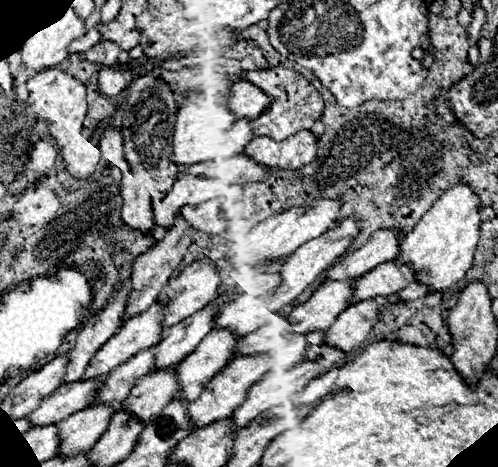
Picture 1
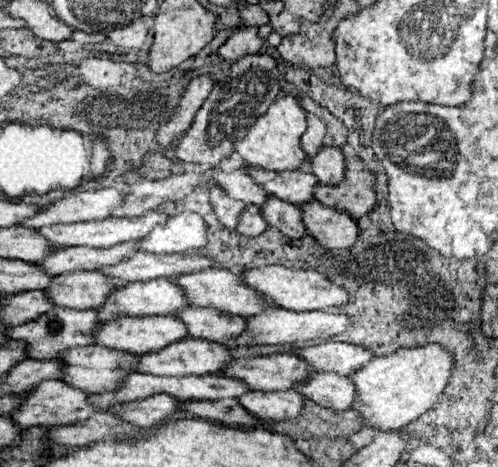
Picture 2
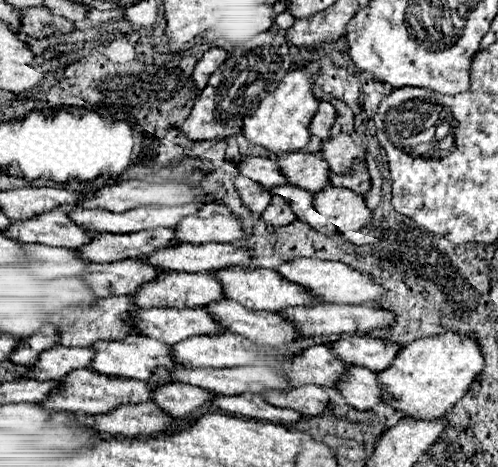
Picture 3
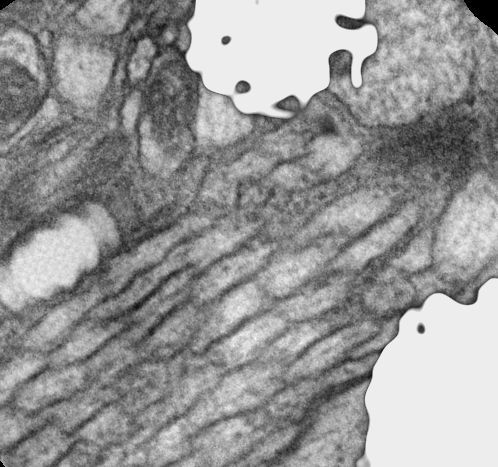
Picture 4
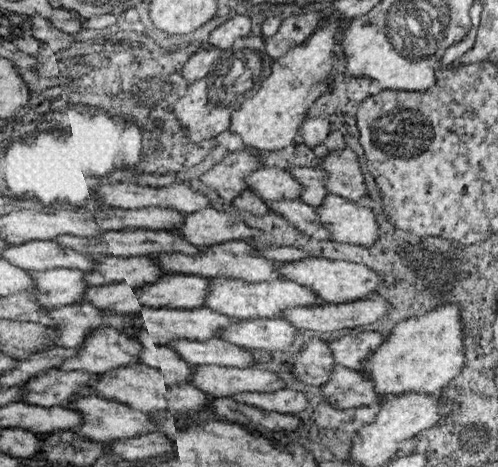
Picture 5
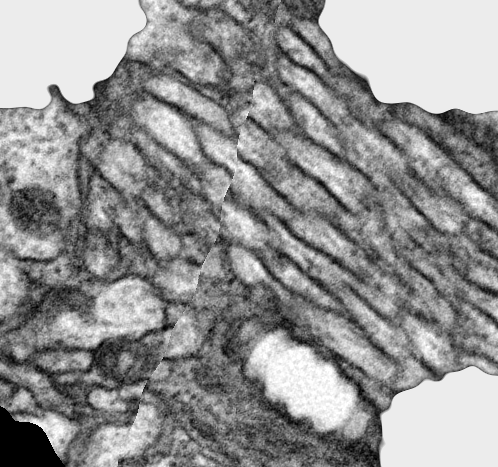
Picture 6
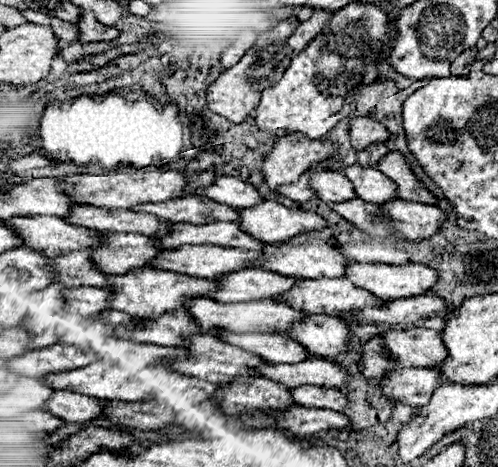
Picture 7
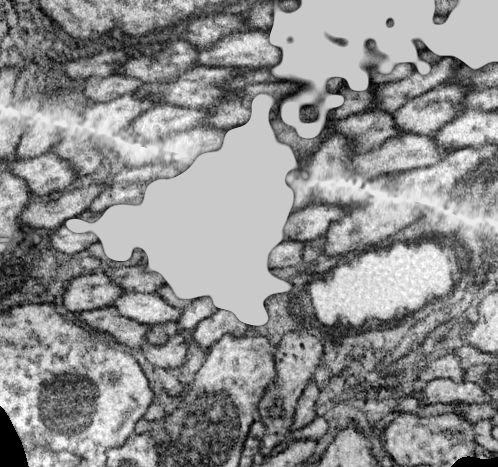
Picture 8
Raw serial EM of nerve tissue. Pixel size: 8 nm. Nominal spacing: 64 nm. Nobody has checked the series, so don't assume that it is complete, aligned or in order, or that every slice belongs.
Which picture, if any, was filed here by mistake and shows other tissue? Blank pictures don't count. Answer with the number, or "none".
none

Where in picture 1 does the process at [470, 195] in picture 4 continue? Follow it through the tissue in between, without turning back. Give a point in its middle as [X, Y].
[440, 249]

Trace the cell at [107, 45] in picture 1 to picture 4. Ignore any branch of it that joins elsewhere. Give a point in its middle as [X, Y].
[139, 24]

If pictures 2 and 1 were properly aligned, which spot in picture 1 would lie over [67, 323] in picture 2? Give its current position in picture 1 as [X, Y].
[173, 417]

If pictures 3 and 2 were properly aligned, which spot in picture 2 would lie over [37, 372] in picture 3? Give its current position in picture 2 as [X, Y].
[20, 385]

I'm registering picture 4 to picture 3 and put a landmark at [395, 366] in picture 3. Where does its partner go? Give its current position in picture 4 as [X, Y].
[433, 258]

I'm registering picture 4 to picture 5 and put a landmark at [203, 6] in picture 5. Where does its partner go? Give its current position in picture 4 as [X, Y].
[104, 52]

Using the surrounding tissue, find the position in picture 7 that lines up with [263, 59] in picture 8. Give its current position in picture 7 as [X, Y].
[173, 373]

